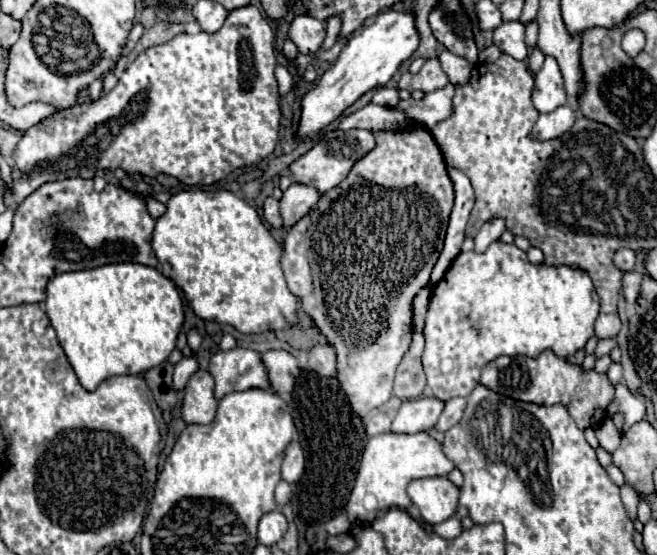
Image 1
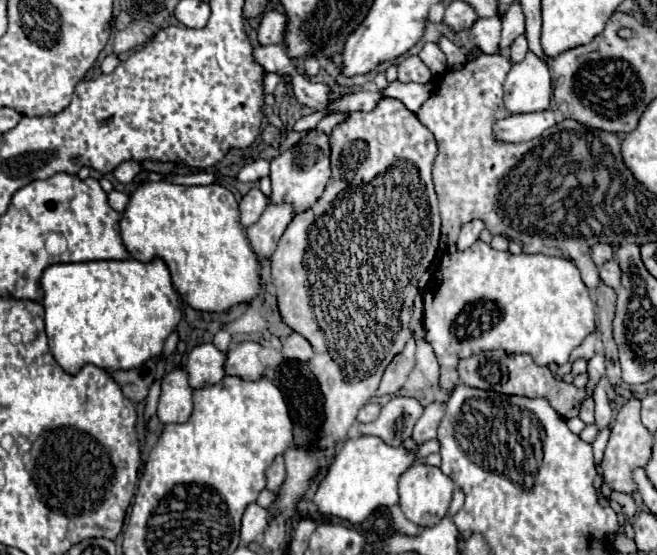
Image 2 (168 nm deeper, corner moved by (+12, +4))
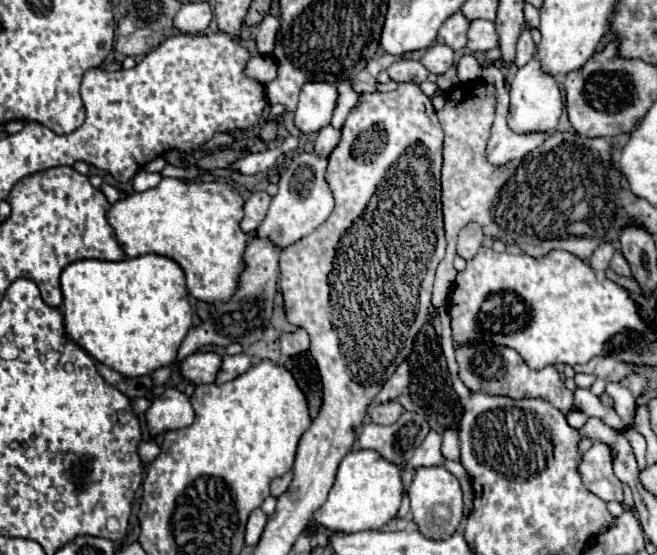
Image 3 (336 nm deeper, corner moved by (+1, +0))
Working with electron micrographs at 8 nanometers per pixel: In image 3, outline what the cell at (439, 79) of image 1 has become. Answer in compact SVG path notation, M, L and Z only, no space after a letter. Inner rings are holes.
M401 59L397 63L393 63L387 69L389 77L397 83L423 83L423 81L437 81L437 75L433 75L431 71L427 71L419 61L413 59Z

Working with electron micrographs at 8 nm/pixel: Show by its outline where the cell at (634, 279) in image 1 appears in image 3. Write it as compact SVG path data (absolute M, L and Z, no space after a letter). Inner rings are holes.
M615 251L615 257L611 259L611 269L613 269L615 273L619 273L619 275L625 275L625 277L629 277L629 275L631 275L629 263L625 261L625 257L623 257L623 253L621 253L621 251Z

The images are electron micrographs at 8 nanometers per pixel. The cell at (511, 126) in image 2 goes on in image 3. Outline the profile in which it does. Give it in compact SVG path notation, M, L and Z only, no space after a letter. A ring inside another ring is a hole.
M491 64L482 69L481 78L485 83L493 84L497 92L495 121L491 127L489 137L489 153L487 161L491 165L505 165L511 159L521 159L547 139L549 133L531 133L531 135L517 135L507 127L507 113L509 111L509 93L503 82L503 74L495 65Z

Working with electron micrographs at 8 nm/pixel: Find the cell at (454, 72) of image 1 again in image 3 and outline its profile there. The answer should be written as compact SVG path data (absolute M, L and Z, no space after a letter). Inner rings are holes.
M435 43L433 47L429 47L423 57L421 57L421 63L425 65L427 71L435 73L435 75L441 75L445 73L451 65L453 65L453 59L455 59L455 53L443 45L443 43Z

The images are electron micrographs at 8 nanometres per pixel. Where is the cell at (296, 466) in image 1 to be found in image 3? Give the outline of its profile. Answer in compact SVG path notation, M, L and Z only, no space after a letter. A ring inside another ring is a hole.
M289 471L289 473L285 473L283 477L277 477L277 479L273 479L273 481L271 481L271 495L273 495L273 497L279 497L279 495L283 495L283 493L287 491L287 487L289 487L291 479L293 479L293 473L291 473L291 471Z

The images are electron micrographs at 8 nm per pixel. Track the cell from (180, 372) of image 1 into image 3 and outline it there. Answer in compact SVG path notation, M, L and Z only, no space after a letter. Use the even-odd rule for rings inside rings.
M141 441L137 453L143 463L151 463L159 455L159 445L155 441Z

